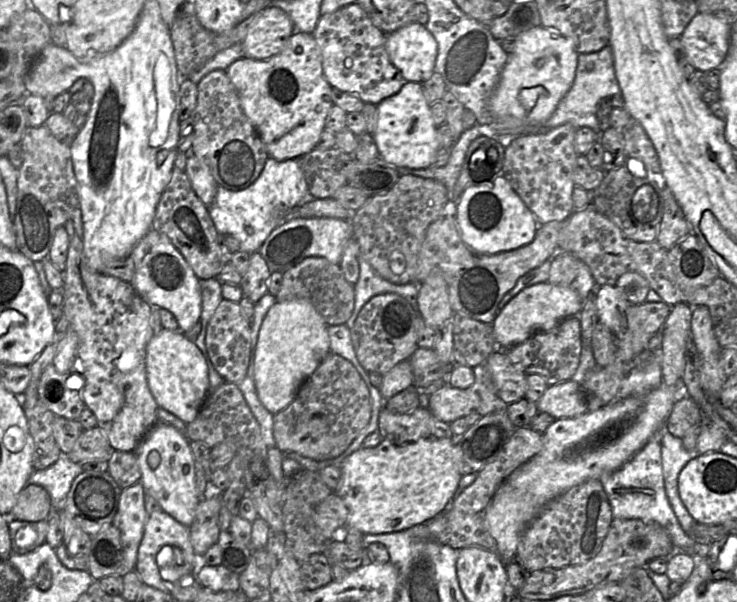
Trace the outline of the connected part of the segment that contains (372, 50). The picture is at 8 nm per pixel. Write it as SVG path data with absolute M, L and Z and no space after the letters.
M357 3L320 17L313 36L321 54L323 73L327 82L343 92L357 95L364 103L379 105L384 99L398 93L406 83L401 72L391 63L386 50L386 36L370 20Z

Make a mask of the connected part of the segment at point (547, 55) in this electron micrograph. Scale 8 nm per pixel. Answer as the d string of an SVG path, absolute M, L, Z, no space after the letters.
M542 25L521 33L514 41L514 51L509 55L499 83L489 99L489 110L496 120L514 118L524 125L537 125L552 116L570 90L579 54L569 38Z

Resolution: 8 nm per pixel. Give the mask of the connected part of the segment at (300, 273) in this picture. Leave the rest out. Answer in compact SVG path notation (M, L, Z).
M308 257L282 274L283 281L277 302L306 299L329 326L345 324L351 317L355 304L354 285L344 277L339 265L323 257Z

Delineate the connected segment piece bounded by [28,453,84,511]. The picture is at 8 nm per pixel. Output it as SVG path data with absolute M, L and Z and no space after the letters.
M61 454L59 459L43 470L34 470L28 483L42 486L49 494L52 511L59 510L72 486L74 479L84 472L81 463L71 461L67 455Z

